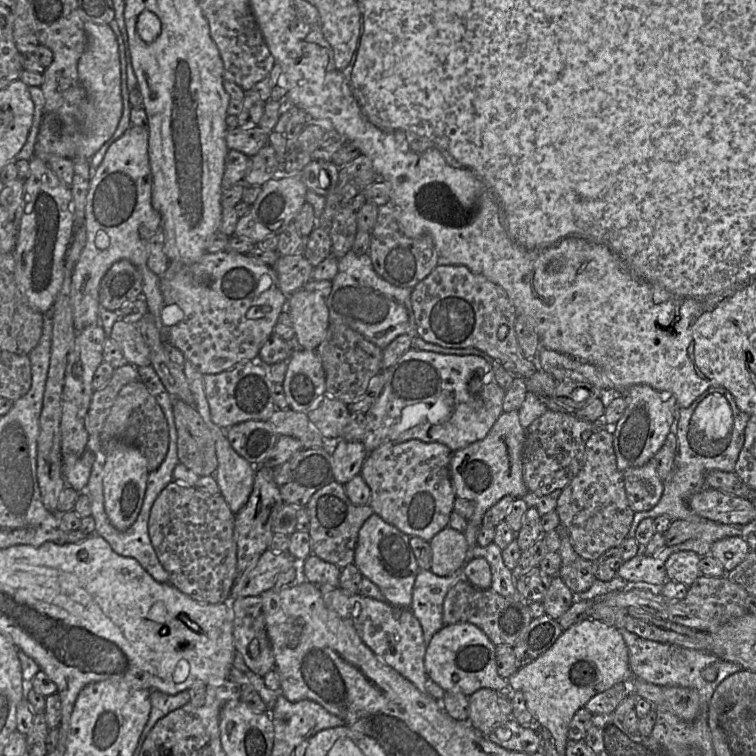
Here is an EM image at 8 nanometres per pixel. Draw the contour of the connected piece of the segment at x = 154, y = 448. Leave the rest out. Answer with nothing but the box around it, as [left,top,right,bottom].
[100,381,168,472]

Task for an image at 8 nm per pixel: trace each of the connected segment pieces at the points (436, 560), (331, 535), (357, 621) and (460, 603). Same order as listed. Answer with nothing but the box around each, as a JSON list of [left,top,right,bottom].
[[429,525,468,576],[305,480,374,569],[317,586,428,693],[443,579,533,646]]

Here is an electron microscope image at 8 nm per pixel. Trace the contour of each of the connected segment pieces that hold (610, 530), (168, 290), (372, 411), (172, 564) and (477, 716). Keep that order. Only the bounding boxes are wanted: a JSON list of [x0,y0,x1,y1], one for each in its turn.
[[557,425,635,562],[160,251,289,374],[361,348,506,454],[148,480,237,604],[468,688,512,735]]

